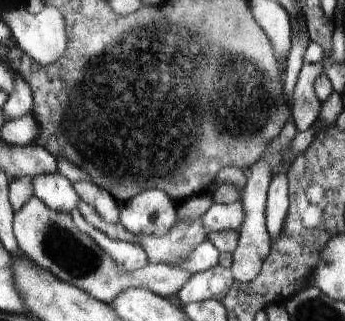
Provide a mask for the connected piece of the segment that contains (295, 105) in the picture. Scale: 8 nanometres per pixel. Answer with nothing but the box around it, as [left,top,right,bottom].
[290,62,323,132]

